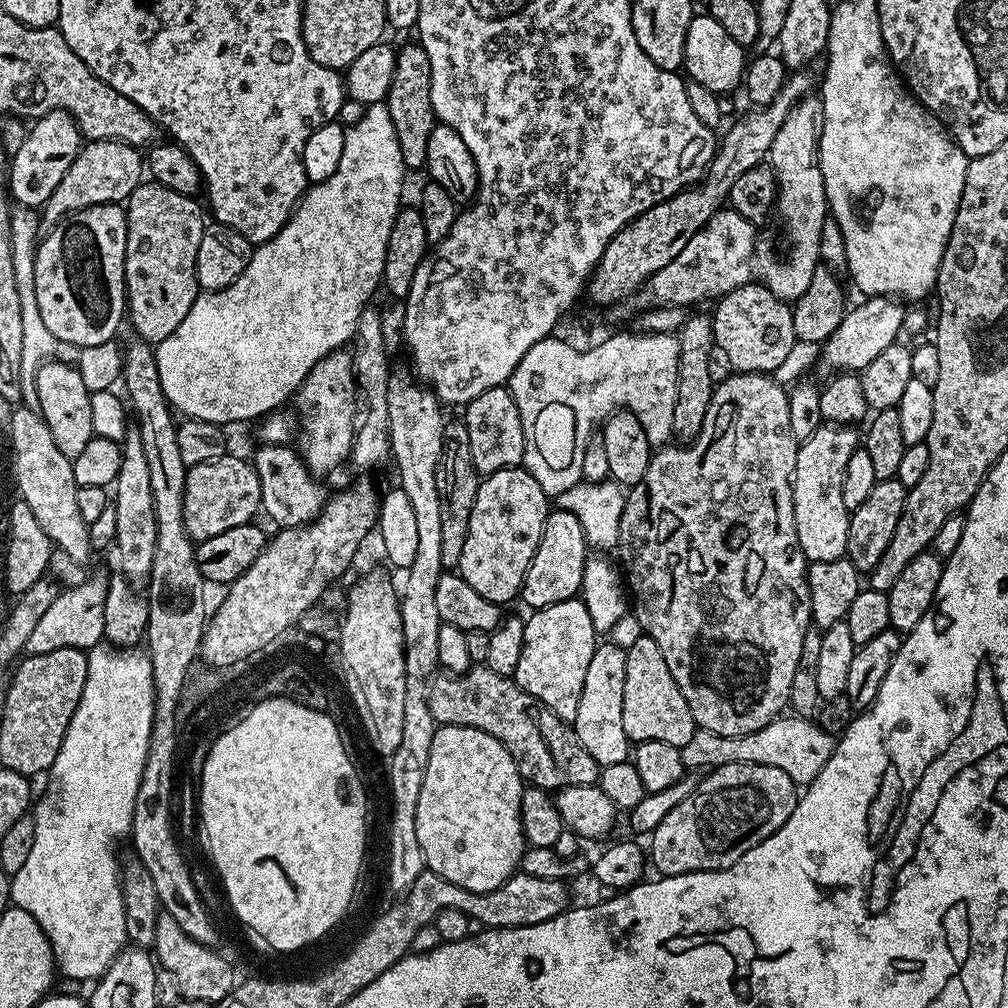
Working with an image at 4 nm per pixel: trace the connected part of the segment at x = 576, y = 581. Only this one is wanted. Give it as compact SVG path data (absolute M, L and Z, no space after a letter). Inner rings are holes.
M556 508L549 511L538 550L524 575L524 584L520 587L519 599L535 610L554 606L554 602L575 600L581 595L580 587L584 577L584 567L590 558L590 545L584 537L582 522L566 510Z

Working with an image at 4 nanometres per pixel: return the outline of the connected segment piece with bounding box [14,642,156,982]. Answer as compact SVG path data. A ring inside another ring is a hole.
M101 642L87 653L86 686L66 738L62 738L58 758L47 773L48 785L35 801L34 850L30 850L26 866L18 873L24 881L21 884L19 881L15 907L26 910L40 923L52 944L59 975L72 980L99 980L128 940L122 902L122 868L119 863L116 865L116 840L123 836L125 839L132 831L134 798L138 798L138 786L146 766L148 735L152 732L156 709L152 663L143 651L136 651L140 650ZM63 876L65 888L60 892Z

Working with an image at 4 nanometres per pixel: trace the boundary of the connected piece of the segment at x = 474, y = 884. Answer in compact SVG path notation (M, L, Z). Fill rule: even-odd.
M446 724L437 727L434 742L430 742L430 762L426 762L426 778L422 778L422 790L424 792L418 794L418 814L416 815L418 846L424 855L427 871L446 878L446 882L454 882L454 886L462 886L462 890L470 890L471 892L498 890L498 886L502 886L502 882L506 882L516 875L526 847L522 822L520 821L520 799L525 787L525 781L522 779L520 771L516 769L514 758L510 758L506 746L502 746L502 742L498 742L498 738L490 738L490 734L466 726Z

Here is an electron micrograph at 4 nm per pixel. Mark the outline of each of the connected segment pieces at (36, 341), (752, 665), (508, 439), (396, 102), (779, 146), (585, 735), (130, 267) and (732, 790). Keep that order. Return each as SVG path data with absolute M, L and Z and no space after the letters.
M23 206L17 207L12 214L10 222L10 246L14 256L14 282L17 283L18 296L22 309L22 357L20 369L20 394L21 403L30 409L39 411L38 392L36 386L36 374L41 365L47 363L59 349L60 343L54 338L46 327L46 322L38 311L37 286L34 285L34 262L36 261L36 249L38 237L41 235L40 216L35 211Z
M738 372L728 374L728 377L717 383L714 394L710 398L710 410L706 410L706 420L698 430L698 434L684 448L672 448L673 446L660 446L655 449L650 458L650 466L646 466L646 474L634 485L627 489L622 510L622 522L620 523L620 552L619 563L622 565L623 575L626 577L626 588L630 593L630 608L640 623L640 631L645 636L654 638L658 642L658 650L662 650L662 658L666 658L666 666L670 666L670 674L674 674L674 682L678 682L678 690L682 690L682 698L686 698L686 706L690 706L690 714L694 718L697 728L705 728L714 734L723 736L745 736L754 730L762 730L771 720L775 720L789 707L790 685L794 683L794 670L798 670L798 658L802 655L802 638L806 638L809 627L812 624L812 607L810 606L810 590L808 589L808 566L809 561L804 559L804 551L798 542L798 530L794 526L794 490L792 479L796 469L796 450L798 441L790 431L790 406L788 405L788 392L778 381L772 380L771 375L763 372Z
M507 387L491 388L486 394L478 394L463 409L462 419L466 431L470 433L470 454L474 457L474 466L482 474L497 472L503 468L515 468L524 458L524 427L518 414L518 406L514 402L511 391Z
M412 42L397 51L394 82L390 82L386 103L398 134L398 147L402 149L405 169L423 169L426 165L426 145L430 143L430 130L434 130L438 121L430 102L430 58L420 43Z
M816 94L804 96L790 114L786 114L786 122L782 122L778 134L774 134L774 142L766 157L776 176L776 225L759 229L752 267L755 279L779 300L797 300L806 291L806 286L810 286L810 278L817 264L821 263L822 222L830 216L826 186L818 163L823 125L824 101Z
M611 642L597 643L594 658L586 669L582 698L578 698L578 714L574 721L578 742L601 766L628 760L630 741L622 727L622 690L626 690L626 651Z
M142 182L128 195L128 237L126 238L126 258L124 259L124 287L126 289L126 320L132 323L131 331L153 346L160 344L182 323L182 318L190 314L198 295L196 283L196 259L198 246L206 227L206 216L200 213L197 201L183 196L166 186L155 182Z
M724 764L721 768L711 769L705 780L701 779L696 785L694 794L662 822L658 822L656 829L651 832L652 852L650 848L650 864L657 868L660 876L681 876L687 872L717 872L723 868L734 866L746 850L758 846L766 838L770 838L794 814L794 806L798 799L798 785L785 774L778 770L778 766L762 766L761 764Z

